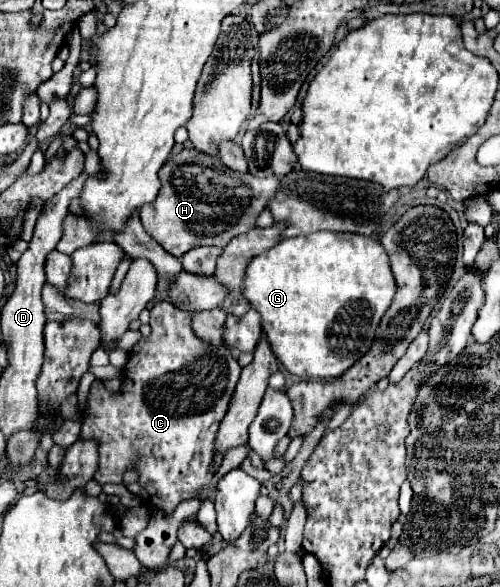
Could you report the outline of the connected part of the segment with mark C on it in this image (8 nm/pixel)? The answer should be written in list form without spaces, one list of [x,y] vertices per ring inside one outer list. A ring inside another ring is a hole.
[[[160,301],[152,305],[150,327],[150,337],[142,339],[130,351],[120,391],[108,391],[98,379],[92,383],[80,439],[92,439],[98,443],[100,463],[98,471],[94,473],[94,479],[100,485],[124,483],[124,471],[136,467],[140,471],[140,479],[126,485],[128,491],[142,497],[144,503],[152,503],[154,507],[170,515],[180,501],[190,499],[194,491],[208,485],[208,481],[212,479],[214,437],[228,409],[230,397],[234,393],[242,369],[228,347],[214,347],[198,339],[190,327],[190,315],[186,311],[176,309],[170,301]]]

